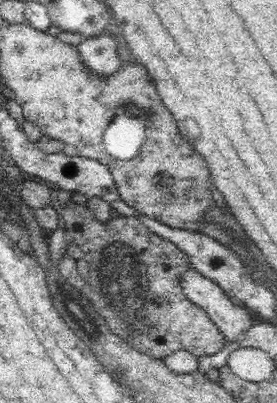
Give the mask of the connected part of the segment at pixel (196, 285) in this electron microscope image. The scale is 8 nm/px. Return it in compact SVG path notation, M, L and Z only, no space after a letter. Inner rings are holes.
M193 267L184 272L179 283L186 298L204 309L218 325L229 345L233 345L233 340L252 326L252 316L256 312L250 311L244 304L234 305L217 282L202 276Z

